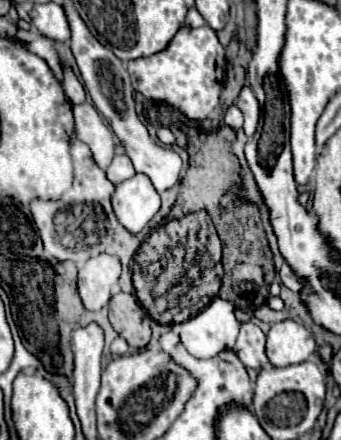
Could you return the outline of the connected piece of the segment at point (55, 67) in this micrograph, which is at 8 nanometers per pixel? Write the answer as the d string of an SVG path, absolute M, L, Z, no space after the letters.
M18 30L16 40L20 40L30 52L38 54L40 58L44 58L44 60L48 62L48 66L52 68L52 72L56 72L56 78L62 80L60 58L58 58L58 52L56 52L56 46L54 46L52 40L42 38L42 36L38 36L36 32L32 32L32 30Z

